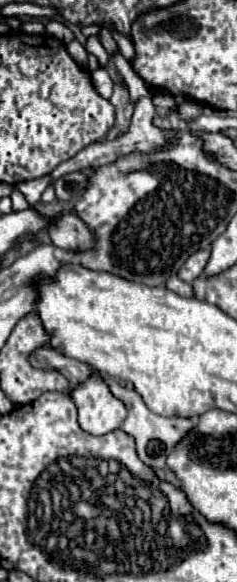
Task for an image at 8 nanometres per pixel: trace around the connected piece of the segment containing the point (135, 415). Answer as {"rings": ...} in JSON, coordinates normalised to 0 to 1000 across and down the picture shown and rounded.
{"rings":[[[430,644],[430,651],[439,651],[439,658],[464,665],[473,679],[498,682],[498,686],[532,696],[532,703],[540,703],[540,716],[532,716],[532,723],[515,727],[515,741],[565,751],[582,785],[591,785],[616,799],[633,799],[633,802],[675,802],[675,806],[692,806],[692,802],[700,802],[700,785],[709,785],[709,778],[717,778],[726,768],[759,758],[759,747],[776,747],[776,741],[802,741],[802,734],[819,730],[819,723],[810,723],[802,716],[743,716],[743,713],[734,713],[734,716],[692,716],[692,713],[667,713],[667,710],[650,710],[650,706],[633,706],[633,703],[616,699],[616,692],[591,686],[591,679],[574,679],[565,668],[532,668],[532,665],[498,662],[498,658],[489,658],[473,648],[456,648],[456,644]]]}

